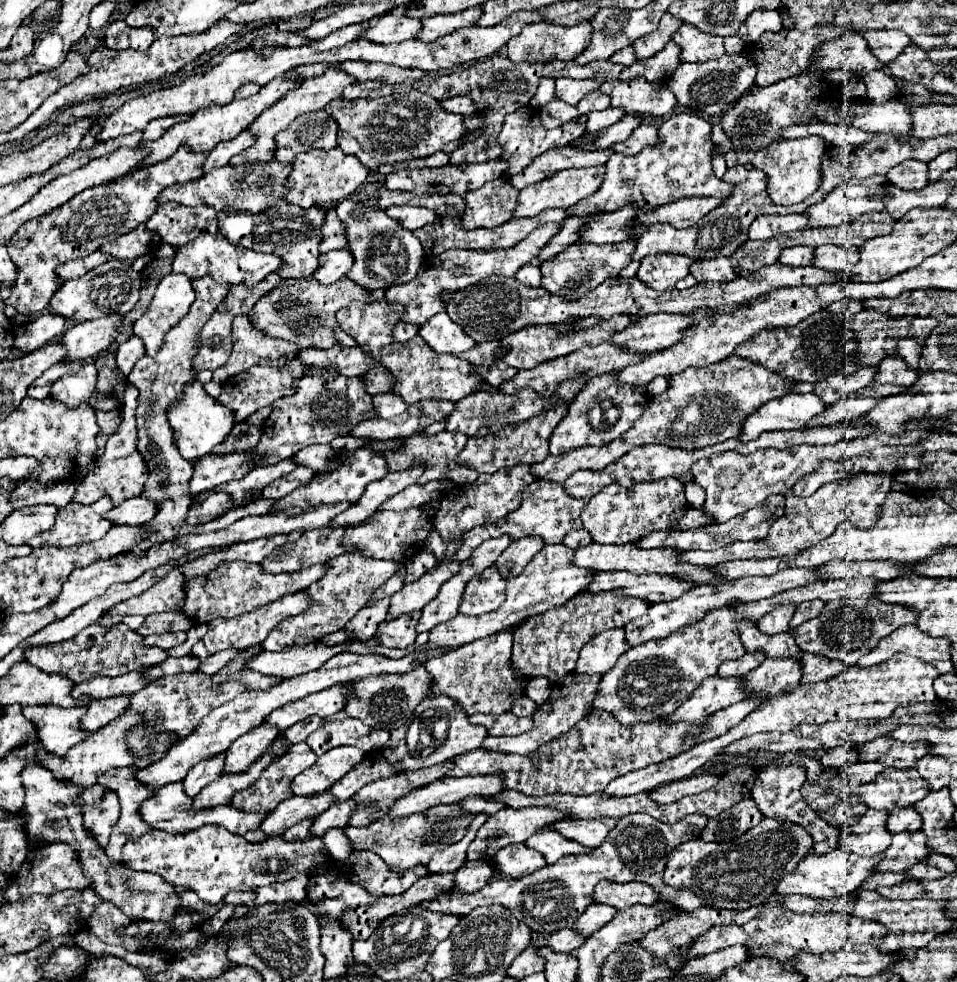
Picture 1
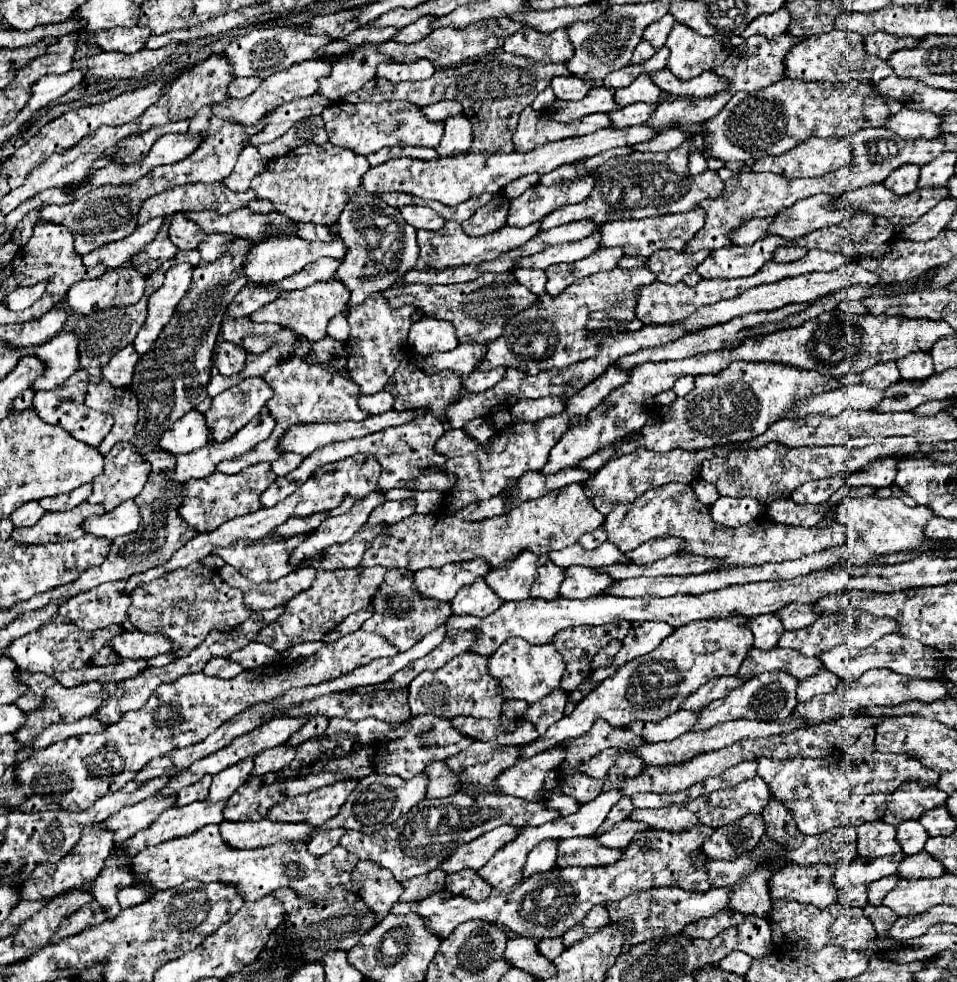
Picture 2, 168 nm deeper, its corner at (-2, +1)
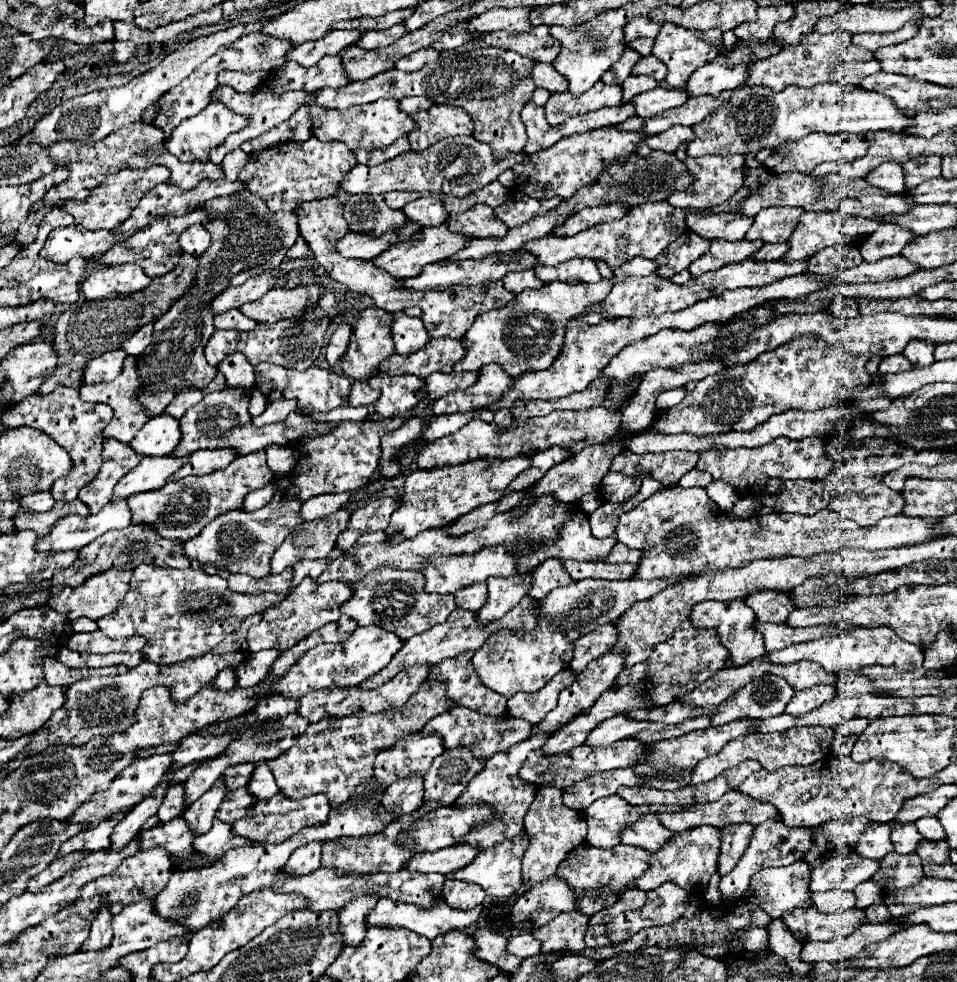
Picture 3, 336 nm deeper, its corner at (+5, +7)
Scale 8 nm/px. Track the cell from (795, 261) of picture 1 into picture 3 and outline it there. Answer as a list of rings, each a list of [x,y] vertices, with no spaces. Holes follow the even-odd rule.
[[[782,242],[782,244],[764,244],[758,252],[754,252],[750,256],[750,260],[756,260],[756,262],[770,262],[770,260],[780,260],[788,250],[788,244]]]

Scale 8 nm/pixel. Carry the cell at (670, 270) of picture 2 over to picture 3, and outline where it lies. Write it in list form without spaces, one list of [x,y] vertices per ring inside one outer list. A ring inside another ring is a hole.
[[[690,232],[690,236],[682,234],[676,242],[672,242],[666,250],[660,252],[660,256],[656,260],[658,262],[656,274],[660,278],[670,278],[672,274],[688,268],[708,248],[710,248],[710,240],[706,240],[694,232]]]

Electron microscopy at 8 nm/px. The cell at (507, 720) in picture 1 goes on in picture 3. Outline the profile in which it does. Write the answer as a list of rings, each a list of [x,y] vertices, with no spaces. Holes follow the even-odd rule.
[[[450,708],[444,714],[432,718],[422,732],[426,736],[430,736],[430,734],[442,736],[442,742],[444,742],[446,750],[458,748],[458,746],[468,746],[468,748],[472,748],[474,758],[488,760],[494,754],[508,750],[513,744],[518,744],[518,742],[530,738],[530,728],[532,728],[530,722],[509,715],[503,715],[500,718],[492,716],[490,718],[490,716],[482,716],[478,712],[470,712],[466,708]]]

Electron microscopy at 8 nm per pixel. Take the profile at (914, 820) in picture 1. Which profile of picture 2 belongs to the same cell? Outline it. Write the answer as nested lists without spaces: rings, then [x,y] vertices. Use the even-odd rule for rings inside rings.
[[[903,820],[897,824],[897,840],[907,856],[921,852],[927,838],[929,834],[925,834],[925,828],[919,824],[919,820]]]

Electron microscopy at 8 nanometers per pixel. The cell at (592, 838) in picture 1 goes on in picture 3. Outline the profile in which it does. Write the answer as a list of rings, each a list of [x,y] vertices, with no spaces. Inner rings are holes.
[[[656,814],[646,816],[646,820],[638,820],[634,828],[628,828],[628,832],[622,832],[622,842],[630,846],[644,848],[648,852],[660,850],[664,844],[668,844],[676,834],[670,832],[666,826],[662,826],[660,818]]]

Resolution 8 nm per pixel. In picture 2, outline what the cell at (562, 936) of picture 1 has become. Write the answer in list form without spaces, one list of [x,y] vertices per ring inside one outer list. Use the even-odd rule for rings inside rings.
[[[557,936],[557,938],[543,938],[537,942],[537,948],[543,956],[547,956],[549,960],[555,960],[563,950],[565,950],[565,944],[563,944],[563,938]]]

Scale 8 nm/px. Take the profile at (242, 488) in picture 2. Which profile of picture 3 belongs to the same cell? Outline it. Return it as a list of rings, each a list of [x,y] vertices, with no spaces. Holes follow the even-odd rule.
[[[258,450],[258,452],[250,452],[250,456],[238,456],[224,470],[216,470],[206,476],[186,476],[178,482],[168,482],[154,492],[134,494],[126,502],[132,510],[132,524],[150,526],[162,538],[168,538],[168,540],[186,542],[186,540],[198,536],[198,532],[202,532],[202,528],[216,516],[230,512],[230,510],[240,510],[244,496],[256,488],[264,488],[266,484],[270,484],[272,478],[274,478],[274,474],[270,472],[270,468],[266,464],[264,450]],[[182,492],[190,494],[192,502],[184,504]]]

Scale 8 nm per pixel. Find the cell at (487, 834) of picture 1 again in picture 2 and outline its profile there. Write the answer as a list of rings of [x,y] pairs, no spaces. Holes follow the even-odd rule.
[[[509,824],[497,826],[489,832],[485,832],[483,836],[479,836],[477,840],[467,842],[465,846],[459,846],[455,850],[453,858],[449,858],[441,864],[441,870],[445,870],[447,874],[459,872],[463,868],[481,870],[489,862],[489,858],[495,852],[499,852],[501,848],[505,848],[511,840],[515,840],[519,836],[519,832],[521,832],[521,828],[517,828],[517,826],[509,826]]]

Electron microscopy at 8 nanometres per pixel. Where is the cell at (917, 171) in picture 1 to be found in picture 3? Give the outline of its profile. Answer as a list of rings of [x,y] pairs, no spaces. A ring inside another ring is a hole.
[[[880,164],[866,176],[866,182],[886,190],[888,194],[902,194],[906,190],[904,186],[904,172],[900,164]]]

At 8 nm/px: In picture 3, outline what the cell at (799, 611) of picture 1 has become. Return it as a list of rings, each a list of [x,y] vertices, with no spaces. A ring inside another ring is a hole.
[[[754,592],[746,598],[746,604],[754,610],[758,620],[772,624],[786,622],[786,616],[794,610],[786,592]]]

